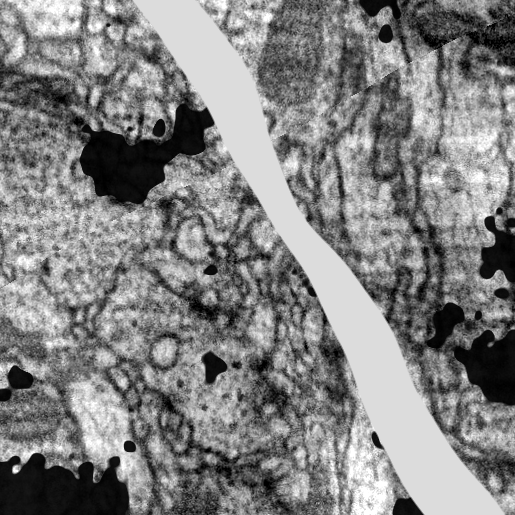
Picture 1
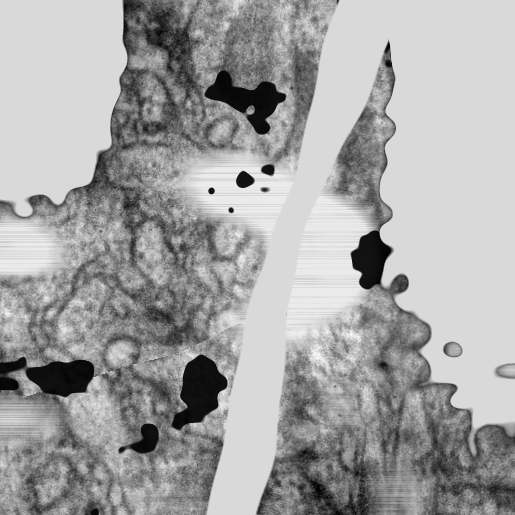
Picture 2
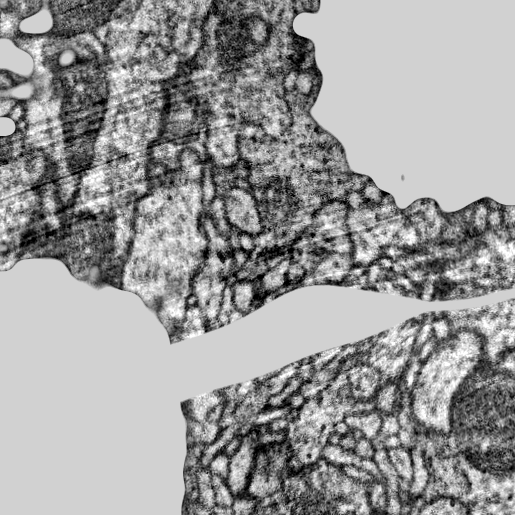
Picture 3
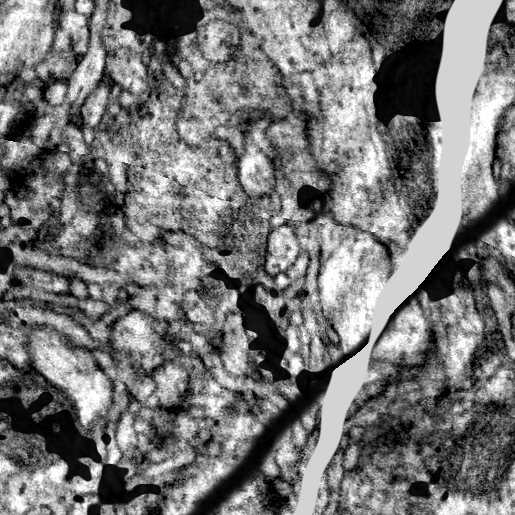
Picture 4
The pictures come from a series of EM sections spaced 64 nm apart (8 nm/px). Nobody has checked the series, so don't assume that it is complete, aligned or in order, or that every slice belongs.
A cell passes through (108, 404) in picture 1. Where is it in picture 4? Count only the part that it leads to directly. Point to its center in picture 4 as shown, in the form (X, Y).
(61, 359)

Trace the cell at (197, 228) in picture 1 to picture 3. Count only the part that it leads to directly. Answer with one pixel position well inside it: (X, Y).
(328, 235)

